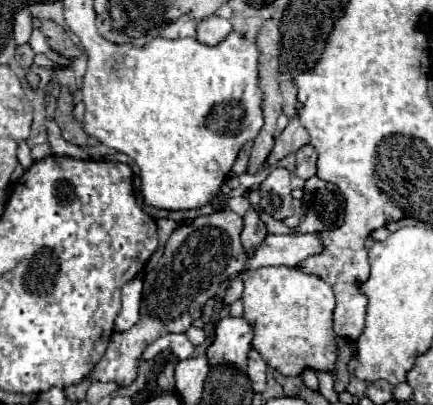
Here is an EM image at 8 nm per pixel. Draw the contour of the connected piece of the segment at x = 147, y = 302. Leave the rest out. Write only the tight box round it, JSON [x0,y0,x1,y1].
[90,211,324,385]

